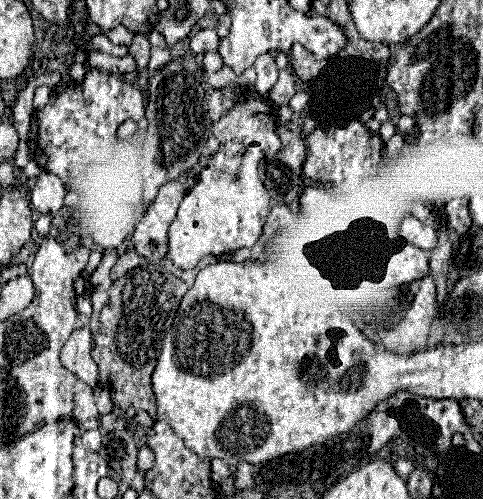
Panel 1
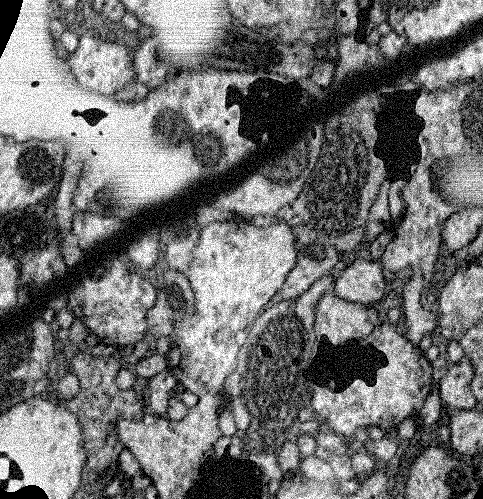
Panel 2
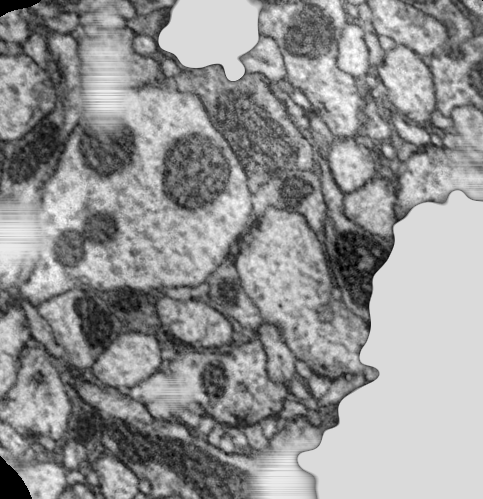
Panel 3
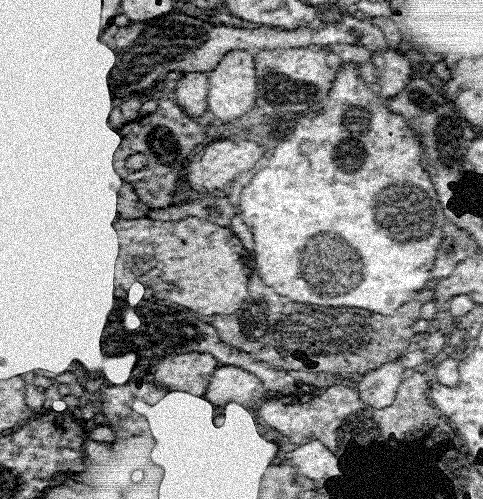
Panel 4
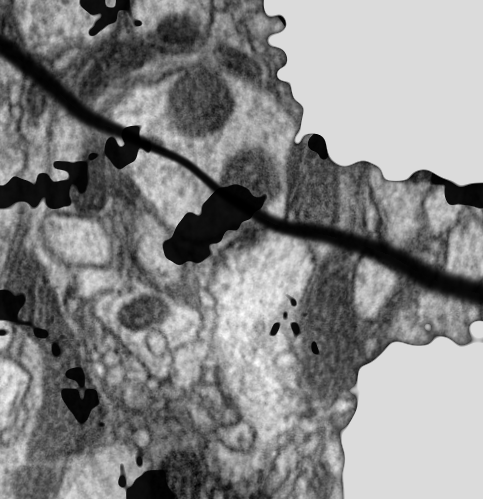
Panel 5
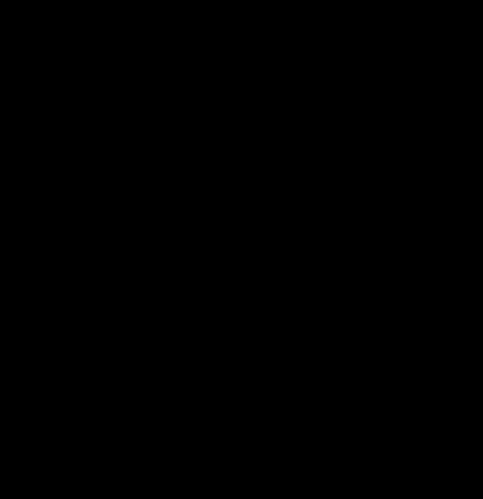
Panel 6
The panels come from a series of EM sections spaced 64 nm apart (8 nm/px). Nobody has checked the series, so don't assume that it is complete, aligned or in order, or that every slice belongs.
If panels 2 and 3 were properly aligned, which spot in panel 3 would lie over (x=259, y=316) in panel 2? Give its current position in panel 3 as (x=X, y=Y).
(x=331, y=270)

